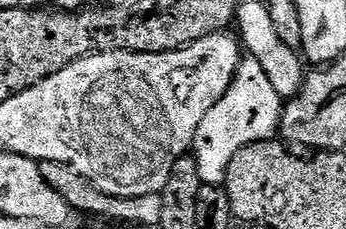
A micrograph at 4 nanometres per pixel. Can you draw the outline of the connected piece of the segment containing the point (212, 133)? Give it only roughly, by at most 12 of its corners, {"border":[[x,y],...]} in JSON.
{"border":[[242,57],[203,116],[191,157],[222,185],[239,148],[278,133],[283,99]]}

